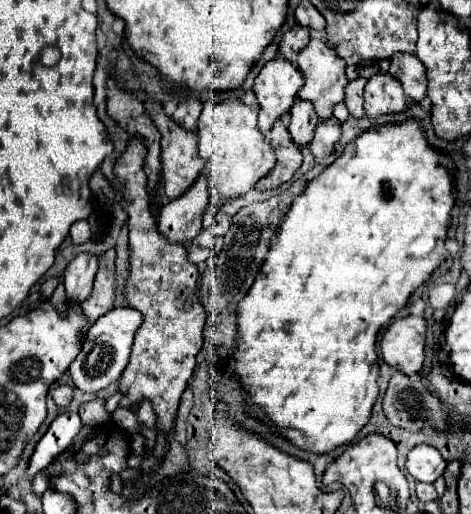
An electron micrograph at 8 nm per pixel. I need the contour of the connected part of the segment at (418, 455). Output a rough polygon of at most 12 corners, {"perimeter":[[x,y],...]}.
{"perimeter":[[431,445],[407,455],[407,473],[423,483],[443,475],[447,461]]}

